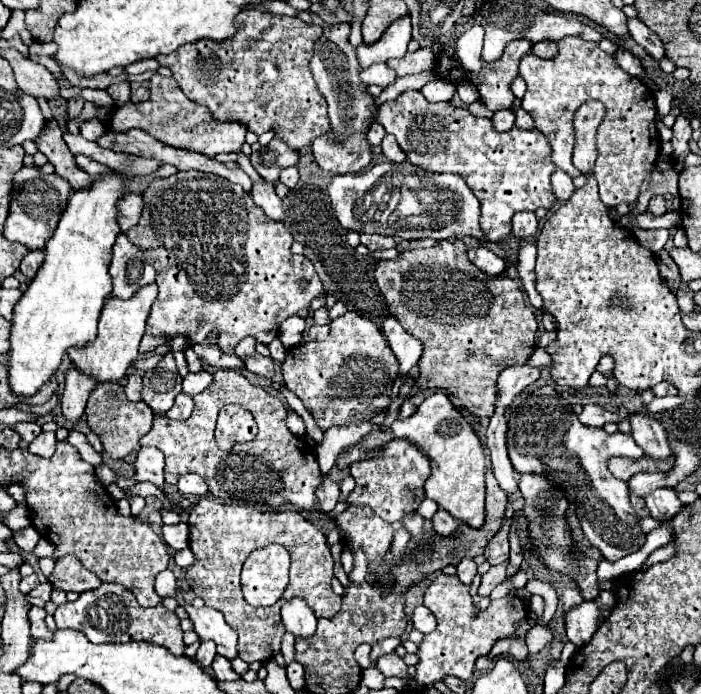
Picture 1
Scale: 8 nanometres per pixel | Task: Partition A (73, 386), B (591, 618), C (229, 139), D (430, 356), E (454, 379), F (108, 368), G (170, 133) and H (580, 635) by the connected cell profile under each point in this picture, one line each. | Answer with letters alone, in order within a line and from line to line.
A
B H
C G
D E
F

